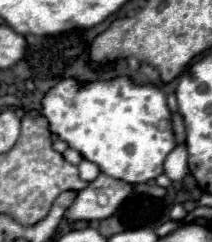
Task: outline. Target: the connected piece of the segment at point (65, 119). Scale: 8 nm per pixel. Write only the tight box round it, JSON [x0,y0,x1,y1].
[42,78,174,184]

